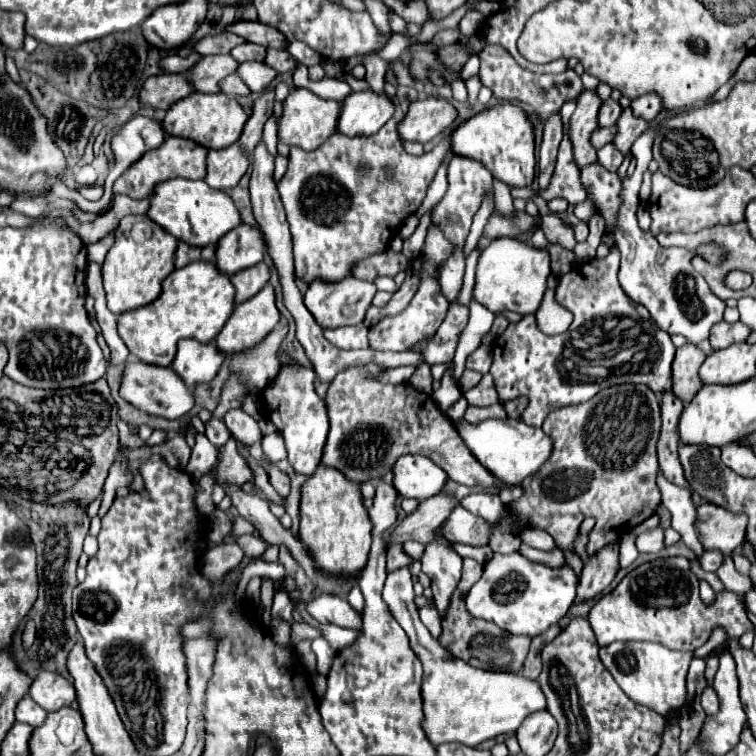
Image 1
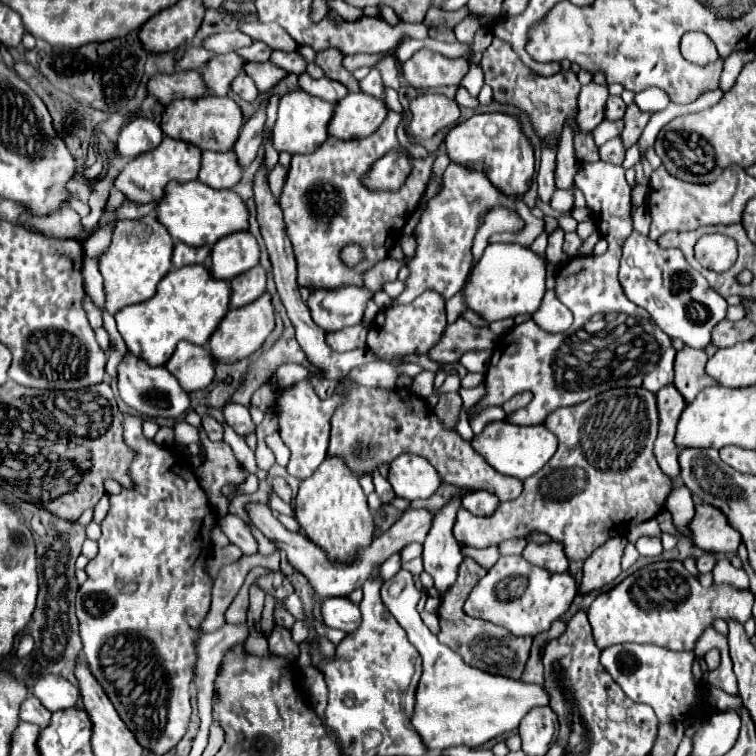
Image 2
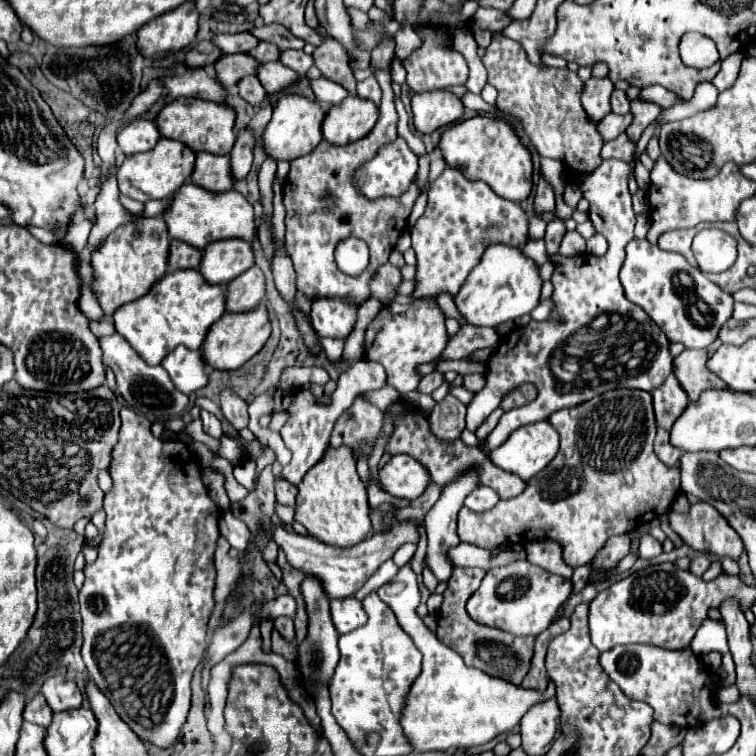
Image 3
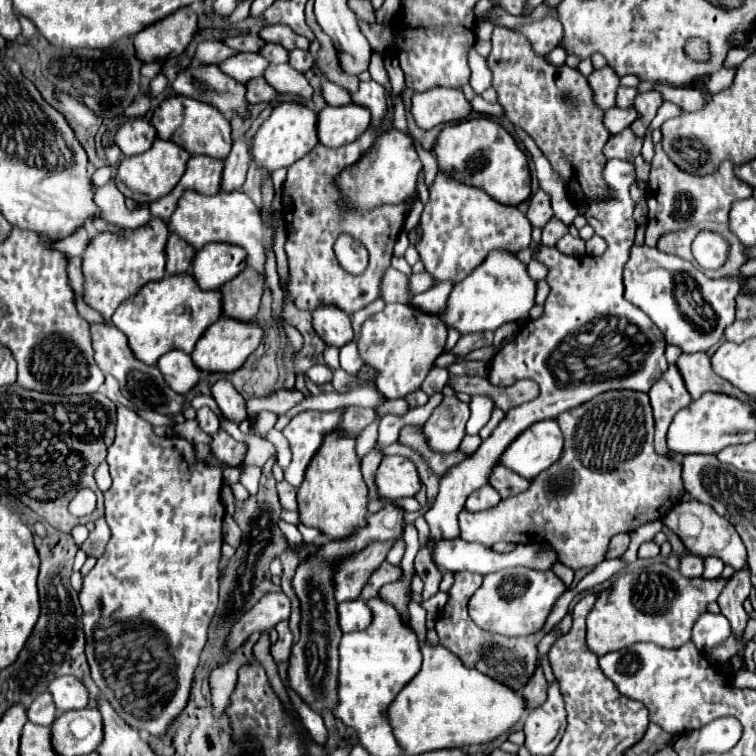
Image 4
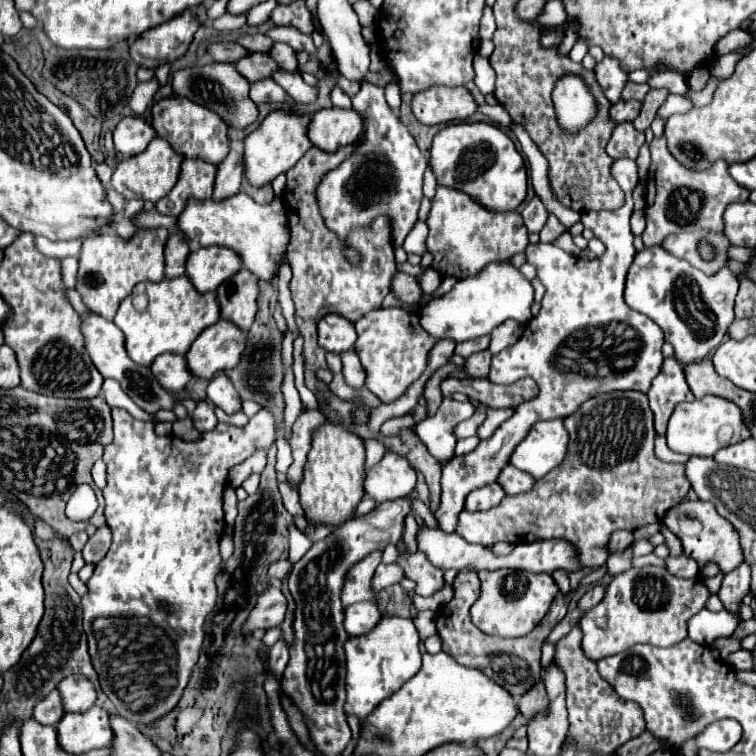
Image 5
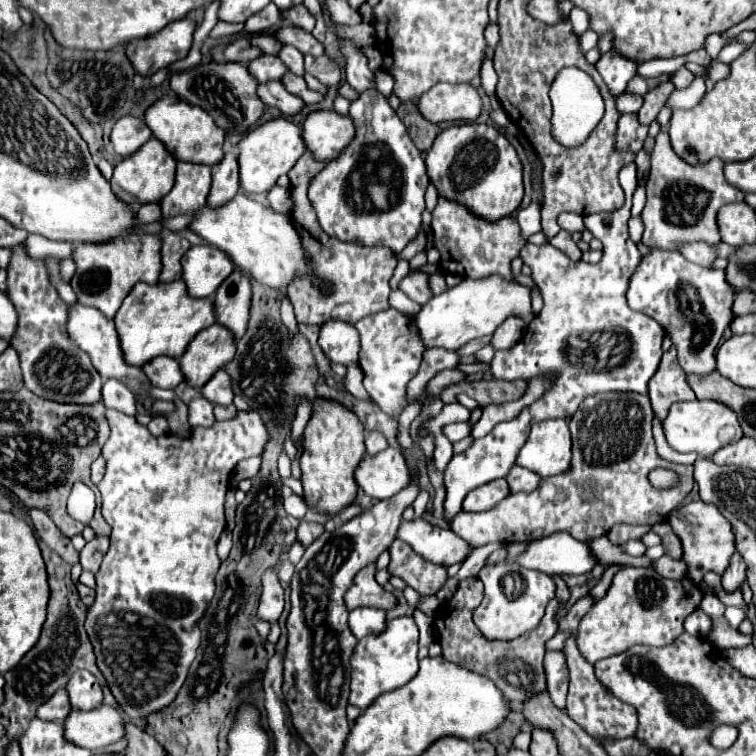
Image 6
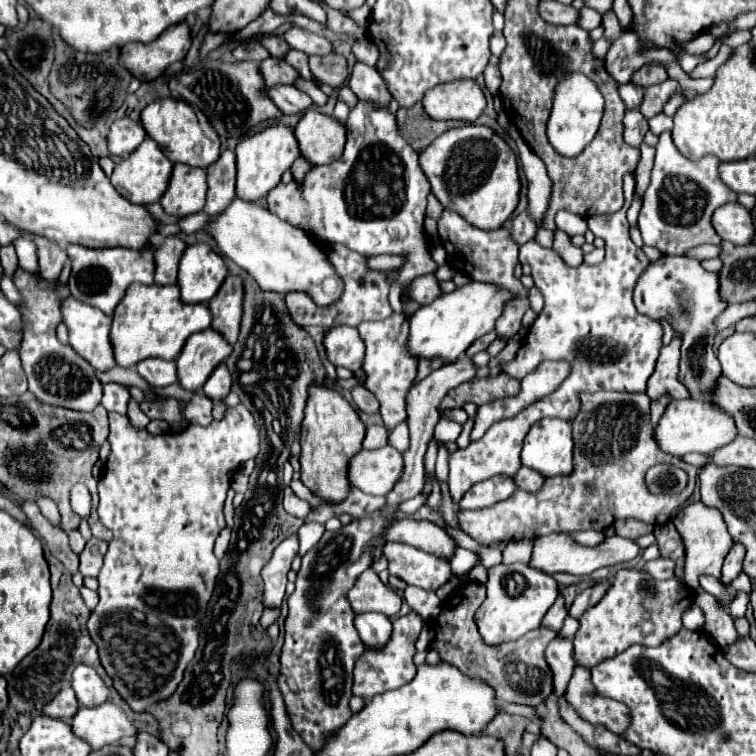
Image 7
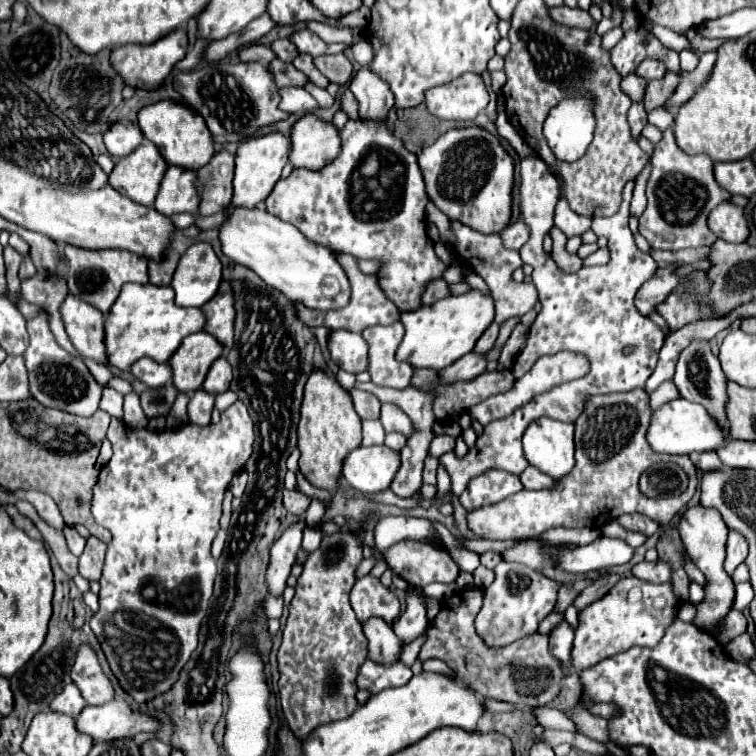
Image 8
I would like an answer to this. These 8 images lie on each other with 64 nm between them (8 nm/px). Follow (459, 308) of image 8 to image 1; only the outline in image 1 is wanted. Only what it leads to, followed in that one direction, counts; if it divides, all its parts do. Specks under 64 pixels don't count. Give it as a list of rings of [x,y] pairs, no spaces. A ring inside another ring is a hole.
[[[496,238],[480,254],[474,298],[494,314],[502,310],[518,314],[534,314],[540,308],[548,276],[550,276],[550,258],[546,248],[540,250],[514,238]]]

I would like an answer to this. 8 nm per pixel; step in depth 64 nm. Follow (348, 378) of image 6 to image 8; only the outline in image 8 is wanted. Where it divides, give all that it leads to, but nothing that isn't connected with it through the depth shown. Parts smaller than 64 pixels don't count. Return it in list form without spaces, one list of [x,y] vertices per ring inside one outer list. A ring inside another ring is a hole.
[[[350,390],[350,396],[352,396],[354,408],[362,420],[380,418],[380,400],[374,394],[368,394],[364,390]]]

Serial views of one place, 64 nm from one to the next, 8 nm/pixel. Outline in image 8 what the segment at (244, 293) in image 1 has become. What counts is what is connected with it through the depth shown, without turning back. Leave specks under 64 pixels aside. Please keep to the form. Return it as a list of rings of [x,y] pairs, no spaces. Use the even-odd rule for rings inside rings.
[[[224,280],[216,292],[216,296],[202,306],[202,312],[206,314],[206,332],[214,334],[220,344],[226,346],[226,350],[232,348],[234,342],[234,302],[232,302],[232,282]]]

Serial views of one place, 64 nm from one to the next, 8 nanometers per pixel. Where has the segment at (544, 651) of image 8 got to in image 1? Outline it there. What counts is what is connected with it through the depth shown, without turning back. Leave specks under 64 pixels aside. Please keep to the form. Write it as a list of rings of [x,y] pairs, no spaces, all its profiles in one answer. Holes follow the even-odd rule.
[[[464,558],[464,568],[462,568],[462,580],[452,596],[452,604],[450,610],[446,614],[446,618],[442,620],[442,634],[438,636],[440,646],[448,648],[452,656],[464,660],[466,664],[474,666],[474,668],[484,668],[484,670],[494,670],[494,672],[518,672],[526,660],[528,654],[528,646],[530,646],[530,638],[528,636],[514,636],[508,634],[506,630],[500,630],[498,626],[494,626],[492,622],[486,620],[478,620],[472,614],[468,614],[462,596],[466,594],[466,590],[472,588],[472,584],[482,576],[482,564],[478,564],[474,558]],[[502,634],[504,634],[504,644],[502,644]],[[520,654],[520,656],[518,656]]]

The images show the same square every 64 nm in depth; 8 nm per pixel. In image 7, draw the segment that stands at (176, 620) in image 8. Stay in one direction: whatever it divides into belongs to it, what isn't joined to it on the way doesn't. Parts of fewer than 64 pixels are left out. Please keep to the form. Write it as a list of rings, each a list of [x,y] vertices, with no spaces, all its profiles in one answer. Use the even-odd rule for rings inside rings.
[[[242,404],[230,408],[220,422],[214,420],[206,428],[190,424],[184,432],[168,432],[160,436],[148,434],[146,428],[134,428],[128,422],[128,416],[116,412],[108,412],[108,422],[110,454],[106,472],[98,482],[98,516],[106,528],[112,528],[114,538],[100,570],[100,602],[92,610],[86,626],[90,638],[98,646],[100,662],[118,694],[134,712],[144,712],[150,704],[174,694],[188,662],[194,658],[198,648],[198,624],[218,574],[214,540],[226,526],[222,508],[230,478],[242,462],[256,458],[260,452],[260,430],[248,408]]]

